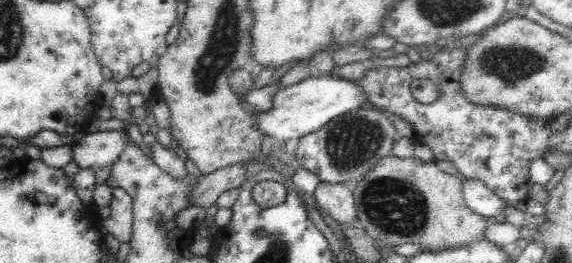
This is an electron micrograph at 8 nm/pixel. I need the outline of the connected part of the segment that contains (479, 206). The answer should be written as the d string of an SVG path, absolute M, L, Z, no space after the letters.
M463 179L461 190L466 205L470 206L474 213L483 218L497 216L506 207L504 200L498 197L491 189L488 189L488 186L483 181Z

